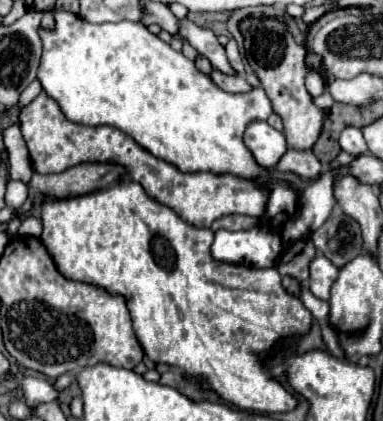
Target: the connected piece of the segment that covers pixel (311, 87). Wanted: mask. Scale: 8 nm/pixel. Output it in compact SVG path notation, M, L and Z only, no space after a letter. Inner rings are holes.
M309 72L307 74L307 78L305 78L305 86L307 86L307 92L311 94L311 96L319 96L323 90L325 90L325 80L323 80L323 76L321 74L317 74L317 72Z

